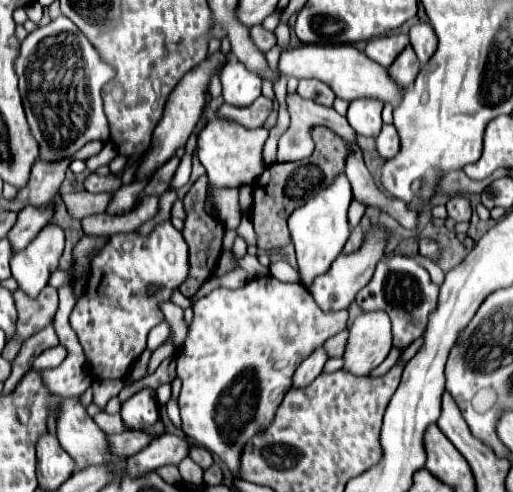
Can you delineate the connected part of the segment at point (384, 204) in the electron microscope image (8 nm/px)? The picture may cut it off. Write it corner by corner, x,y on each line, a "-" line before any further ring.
348,143
348,147
354,153
348,157
348,163
346,163
344,173
350,179
352,197
356,201
360,201
362,205
366,205
366,207
376,207
376,209
392,215
406,229
416,229
418,213
408,211
406,203
402,203
396,197
390,197
388,193
384,193
382,189
378,189
376,183
374,183
374,179
372,179
372,175
366,169
364,161
362,161
360,147
358,145
352,145
352,143

